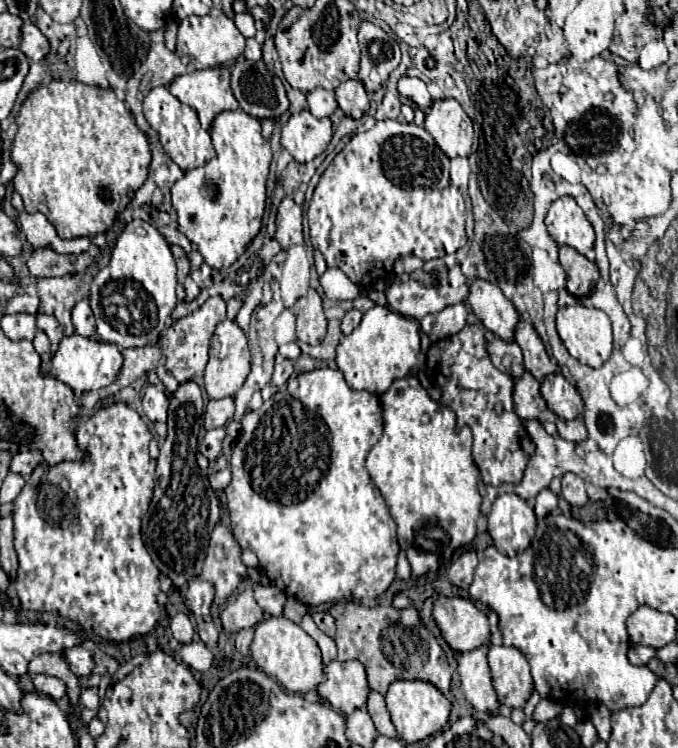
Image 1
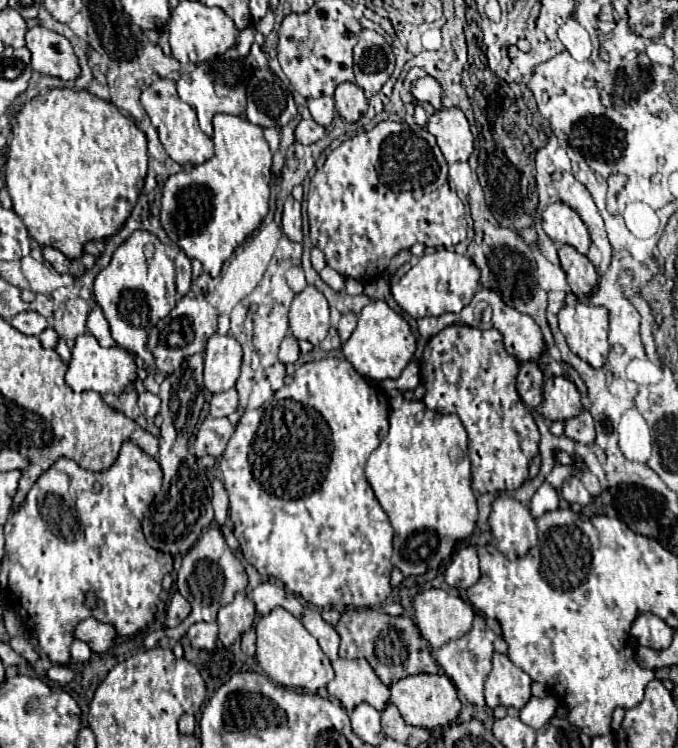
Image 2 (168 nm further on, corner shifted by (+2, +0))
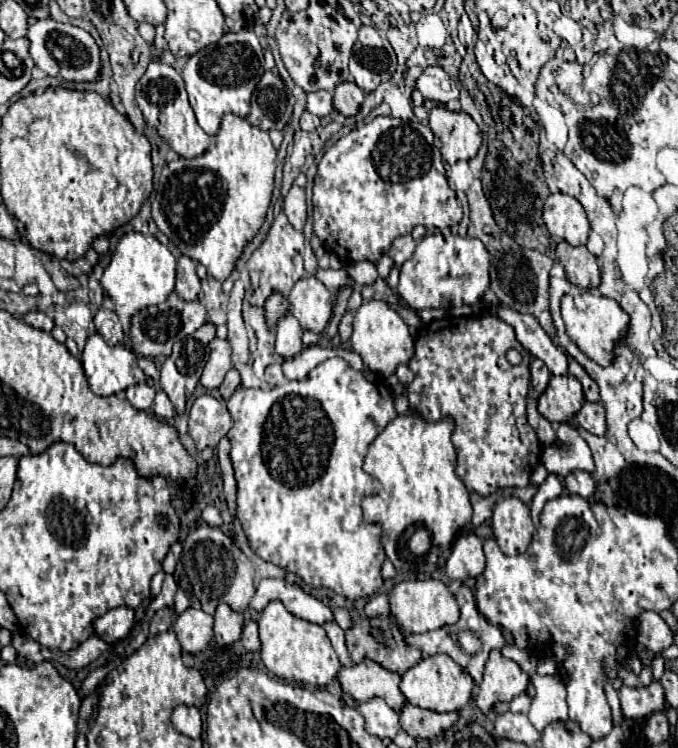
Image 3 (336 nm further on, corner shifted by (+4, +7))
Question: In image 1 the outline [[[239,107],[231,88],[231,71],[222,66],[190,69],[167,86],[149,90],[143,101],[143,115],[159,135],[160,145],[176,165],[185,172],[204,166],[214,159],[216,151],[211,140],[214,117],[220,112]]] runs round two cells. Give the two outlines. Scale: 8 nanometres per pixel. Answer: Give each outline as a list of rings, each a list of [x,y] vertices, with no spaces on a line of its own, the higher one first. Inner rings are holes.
[[[222,66],[190,69],[189,73],[174,79],[169,89],[196,112],[202,128],[209,132],[217,114],[239,107],[231,88],[231,71]]]
[[[158,86],[149,90],[143,101],[143,115],[152,129],[159,135],[160,145],[176,165],[185,172],[204,166],[214,159],[216,151],[211,133],[204,130],[196,112],[173,96],[167,86]]]

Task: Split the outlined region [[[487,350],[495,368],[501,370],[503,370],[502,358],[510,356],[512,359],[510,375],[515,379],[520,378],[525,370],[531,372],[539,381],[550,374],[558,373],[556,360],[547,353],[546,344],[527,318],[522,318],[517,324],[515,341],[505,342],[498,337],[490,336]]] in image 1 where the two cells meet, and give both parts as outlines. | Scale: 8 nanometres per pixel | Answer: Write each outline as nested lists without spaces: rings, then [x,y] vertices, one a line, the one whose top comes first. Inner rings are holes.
[[[522,318],[517,324],[515,341],[522,350],[525,370],[531,372],[536,380],[542,381],[548,375],[558,373],[556,360],[547,353],[546,344],[529,319]]]
[[[490,336],[487,350],[495,368],[503,370],[502,358],[510,356],[512,359],[510,375],[518,379],[525,372],[522,350],[516,341],[505,342],[498,337]]]

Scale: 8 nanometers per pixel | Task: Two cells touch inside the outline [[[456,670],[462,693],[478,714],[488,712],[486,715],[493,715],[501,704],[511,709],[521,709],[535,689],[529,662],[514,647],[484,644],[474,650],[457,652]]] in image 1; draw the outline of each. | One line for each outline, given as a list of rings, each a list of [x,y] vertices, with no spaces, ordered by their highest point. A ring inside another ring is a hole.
[[[487,644],[474,650],[457,652],[456,670],[466,701],[475,708],[476,713],[488,712],[486,715],[493,715],[501,704],[492,685],[488,652]]]
[[[489,645],[492,685],[500,704],[521,709],[535,689],[527,658],[514,647]]]

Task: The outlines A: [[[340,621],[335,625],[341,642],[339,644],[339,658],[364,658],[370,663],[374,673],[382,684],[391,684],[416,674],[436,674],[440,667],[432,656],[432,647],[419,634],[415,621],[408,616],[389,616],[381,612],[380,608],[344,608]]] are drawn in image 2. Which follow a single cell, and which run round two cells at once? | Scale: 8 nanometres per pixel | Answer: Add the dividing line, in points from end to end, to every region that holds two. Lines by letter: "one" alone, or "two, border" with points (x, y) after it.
A: one

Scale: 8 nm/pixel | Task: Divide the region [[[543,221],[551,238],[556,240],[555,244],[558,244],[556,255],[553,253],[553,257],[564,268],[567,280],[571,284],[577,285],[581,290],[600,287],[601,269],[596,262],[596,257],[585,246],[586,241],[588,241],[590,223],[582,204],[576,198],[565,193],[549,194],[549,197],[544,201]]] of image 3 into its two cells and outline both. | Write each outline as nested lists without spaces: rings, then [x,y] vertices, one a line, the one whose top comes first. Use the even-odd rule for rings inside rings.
[[[554,192],[544,201],[543,221],[553,240],[567,241],[572,246],[585,245],[590,223],[584,207],[565,193]]]
[[[556,241],[556,255],[554,259],[562,265],[565,277],[571,284],[581,290],[601,286],[601,269],[596,257],[588,251],[585,245],[572,246],[567,241]]]

